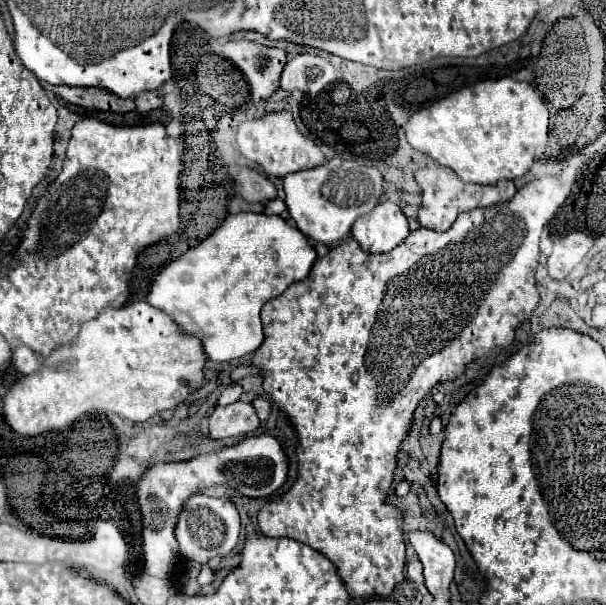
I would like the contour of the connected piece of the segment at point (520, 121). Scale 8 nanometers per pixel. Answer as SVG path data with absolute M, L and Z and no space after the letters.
M512 77L500 79L484 79L474 85L466 85L448 97L436 101L430 107L418 109L406 121L406 139L408 143L436 159L440 165L450 167L456 175L466 183L496 183L500 179L516 179L522 177L532 163L536 161L538 153L546 147L548 139L548 109L540 101L538 93L530 83L514 81Z

